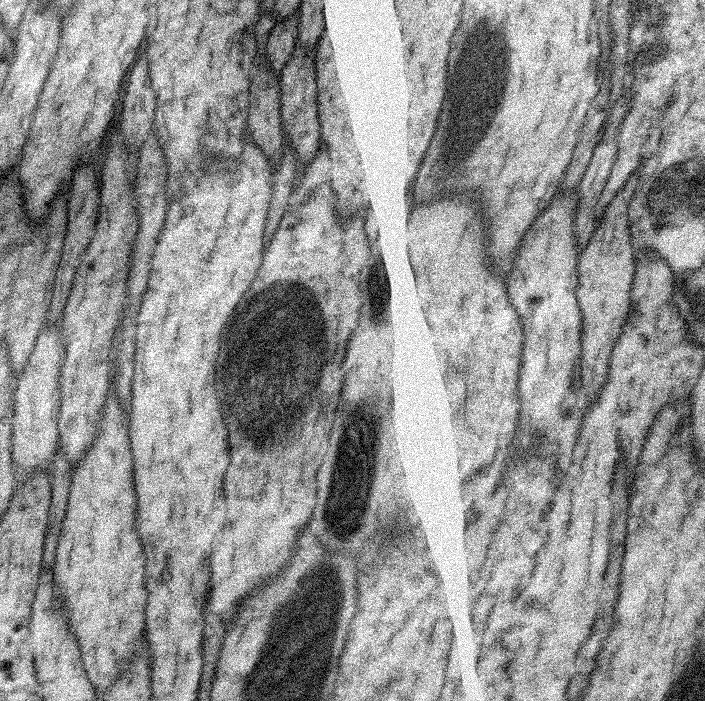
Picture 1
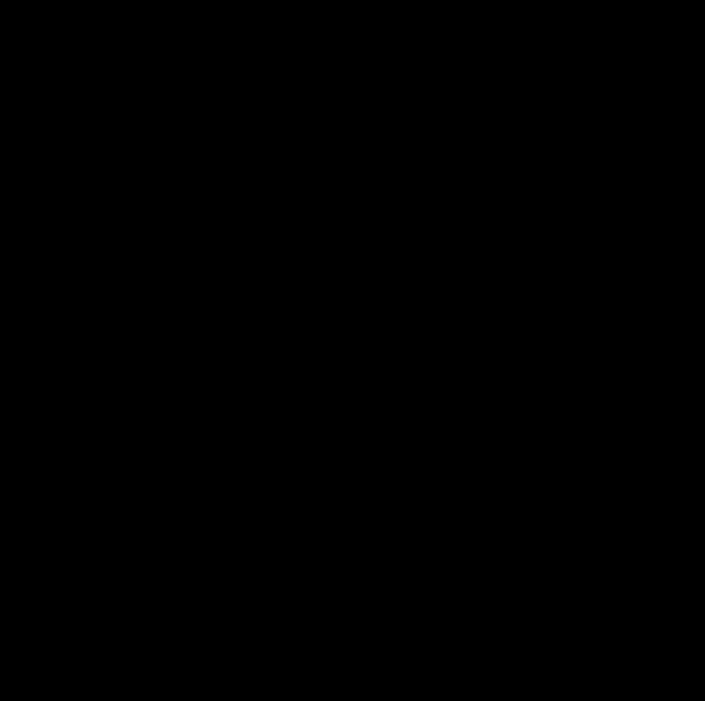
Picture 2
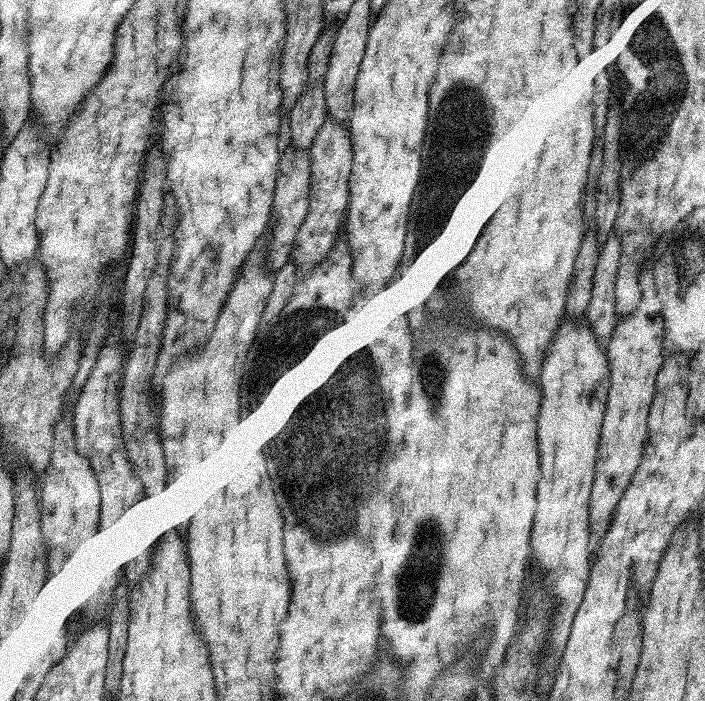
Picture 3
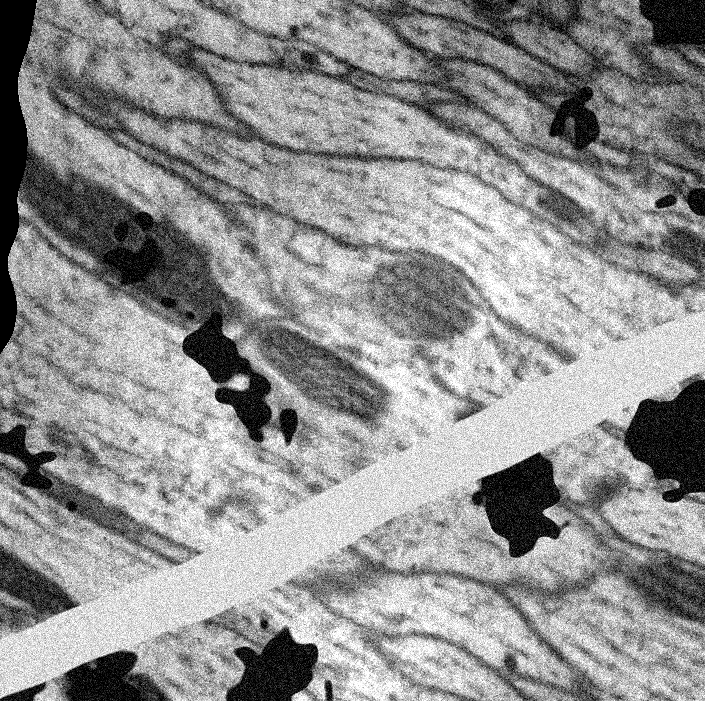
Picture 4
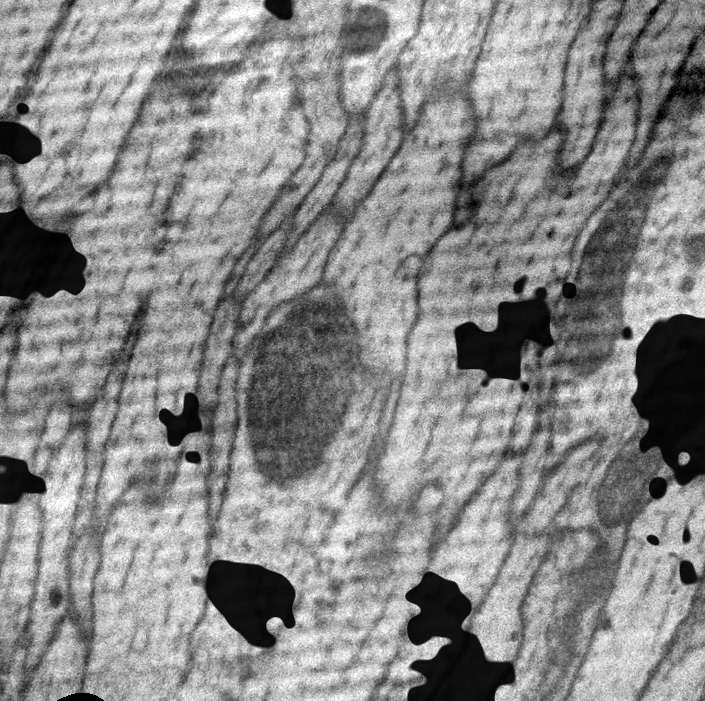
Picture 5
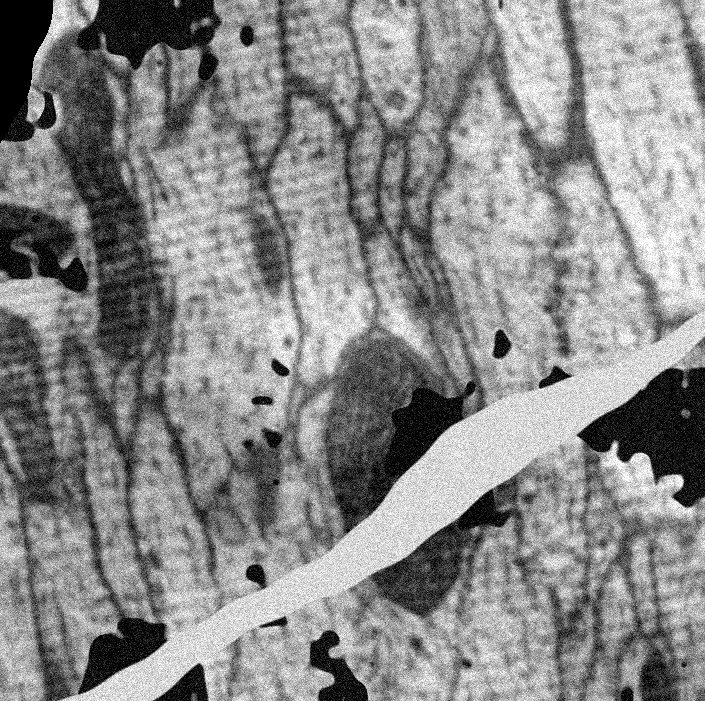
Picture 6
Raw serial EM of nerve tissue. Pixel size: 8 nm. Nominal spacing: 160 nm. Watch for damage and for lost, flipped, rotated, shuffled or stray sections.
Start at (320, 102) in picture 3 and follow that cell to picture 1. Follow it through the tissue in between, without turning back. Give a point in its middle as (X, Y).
(282, 43)

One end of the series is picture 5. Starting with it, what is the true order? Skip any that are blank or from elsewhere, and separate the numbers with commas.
5, 6, 3, 1, 4

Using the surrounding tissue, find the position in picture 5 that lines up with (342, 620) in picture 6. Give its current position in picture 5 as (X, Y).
(334, 516)

